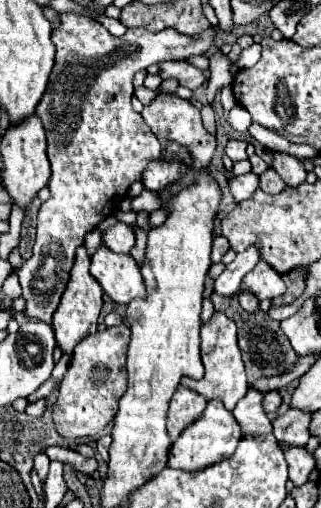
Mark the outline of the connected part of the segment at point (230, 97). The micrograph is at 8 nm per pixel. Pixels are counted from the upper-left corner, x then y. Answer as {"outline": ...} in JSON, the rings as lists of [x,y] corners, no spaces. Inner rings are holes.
{"outline":[[[226,86],[226,88],[222,88],[222,92],[220,92],[220,102],[222,102],[224,118],[228,120],[228,114],[230,114],[230,110],[236,106],[236,98],[234,98],[234,92],[232,92],[232,86]]]}

